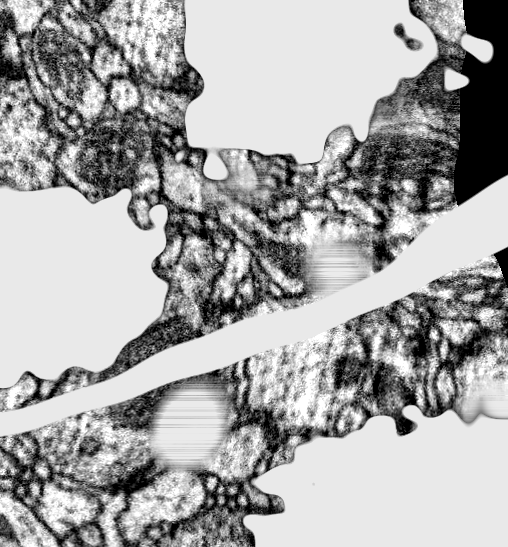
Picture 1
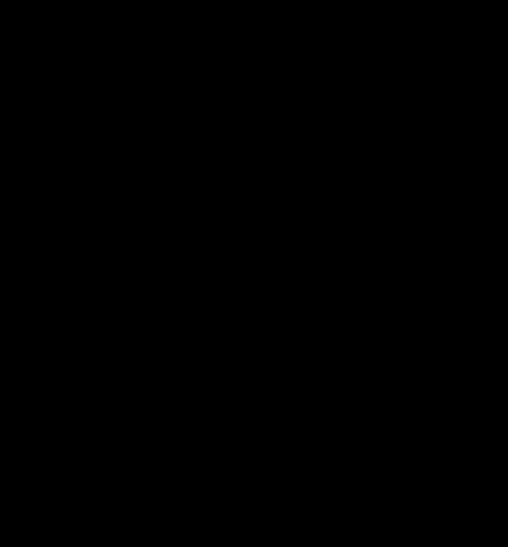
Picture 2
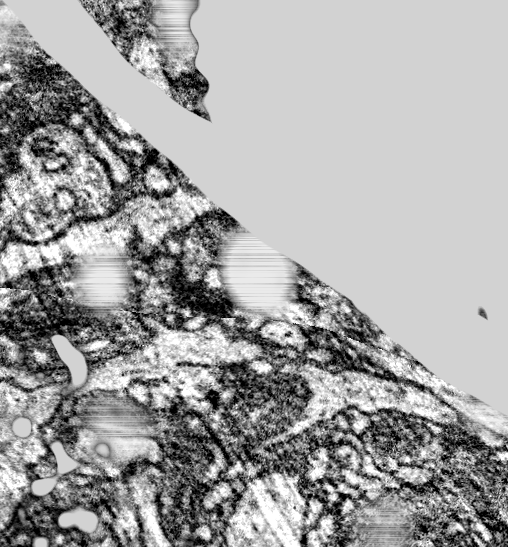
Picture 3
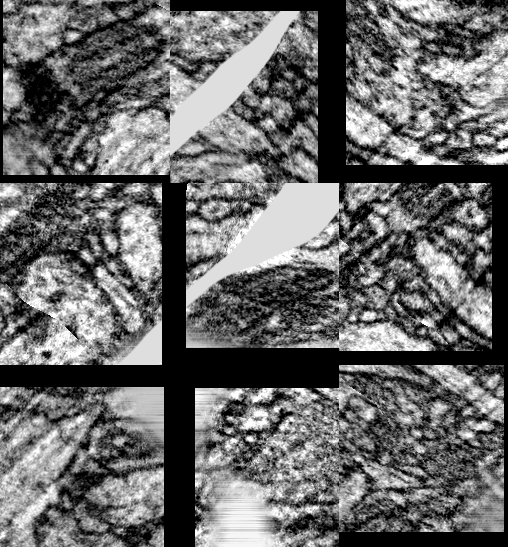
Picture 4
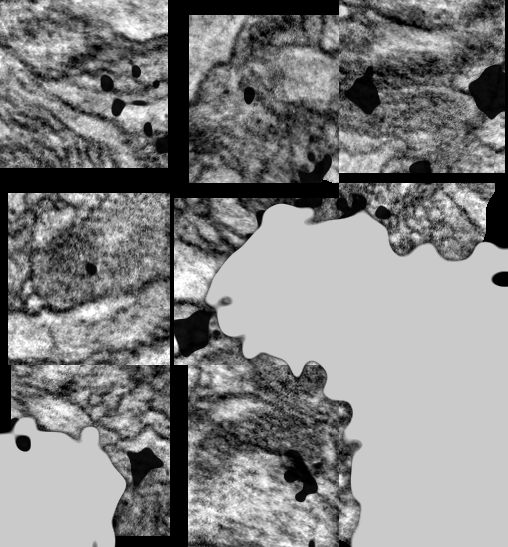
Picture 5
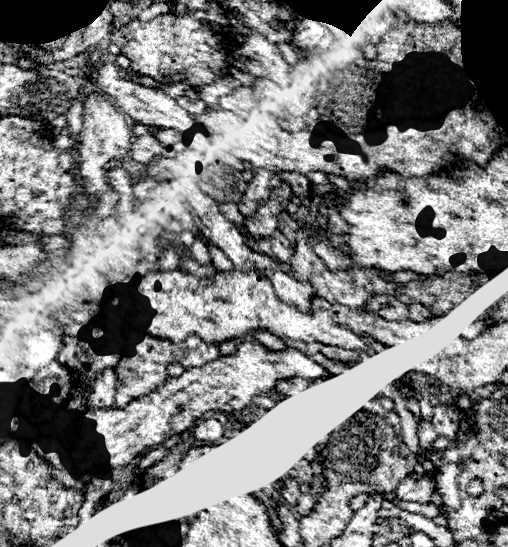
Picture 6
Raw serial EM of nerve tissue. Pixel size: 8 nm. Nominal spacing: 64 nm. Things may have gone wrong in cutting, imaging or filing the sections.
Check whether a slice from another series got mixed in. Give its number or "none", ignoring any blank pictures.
1

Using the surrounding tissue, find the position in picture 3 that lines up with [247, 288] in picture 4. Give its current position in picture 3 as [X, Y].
[31, 314]

